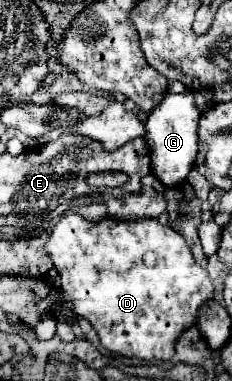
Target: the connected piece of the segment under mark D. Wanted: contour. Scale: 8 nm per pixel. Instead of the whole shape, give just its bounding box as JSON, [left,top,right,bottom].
[45,213,213,361]

